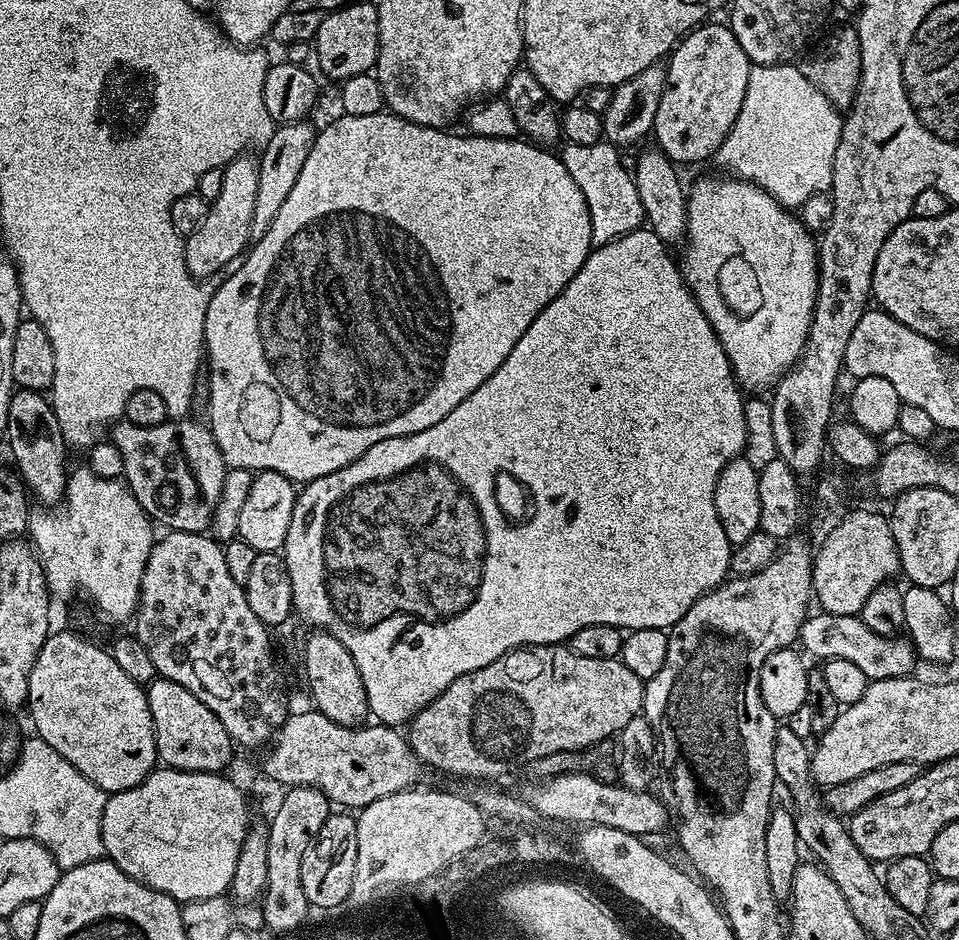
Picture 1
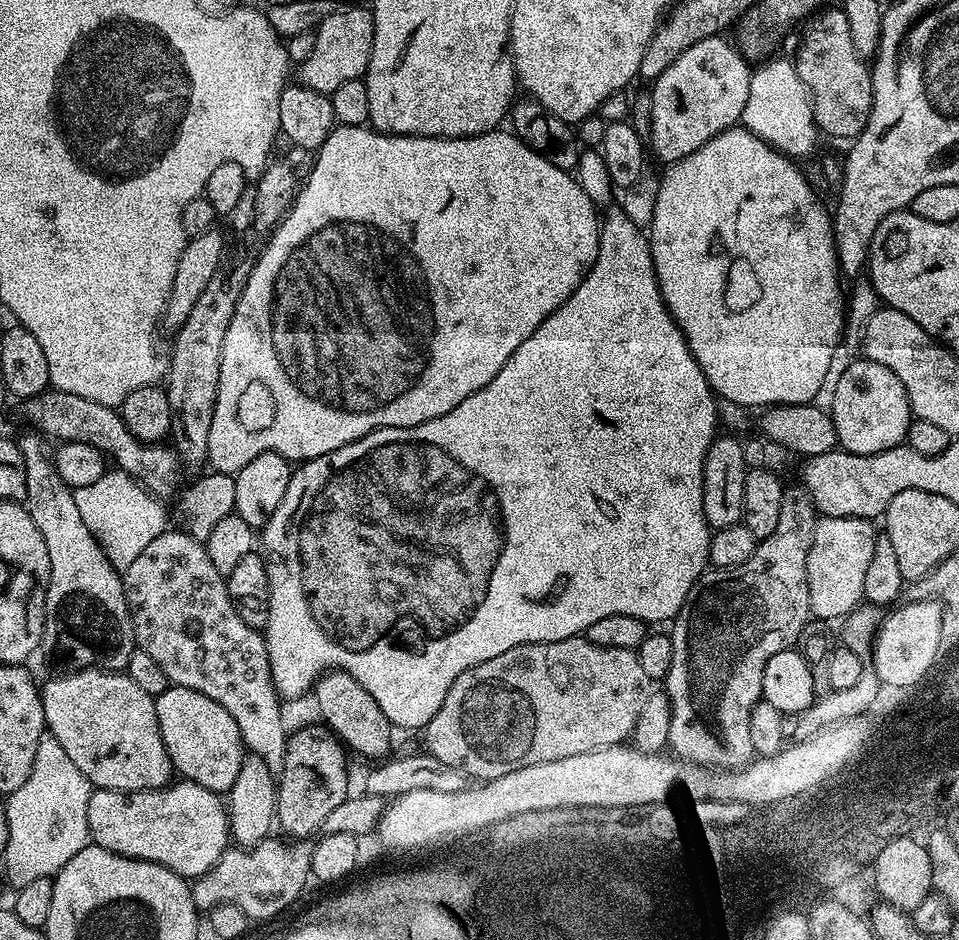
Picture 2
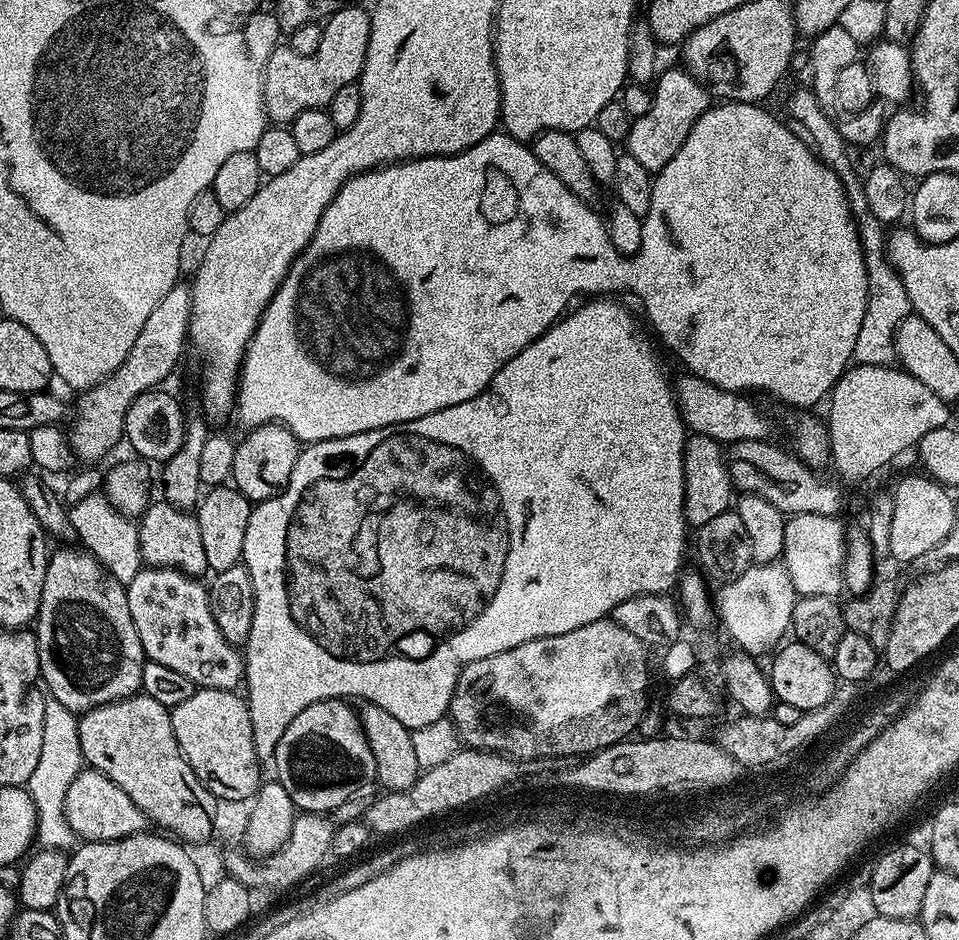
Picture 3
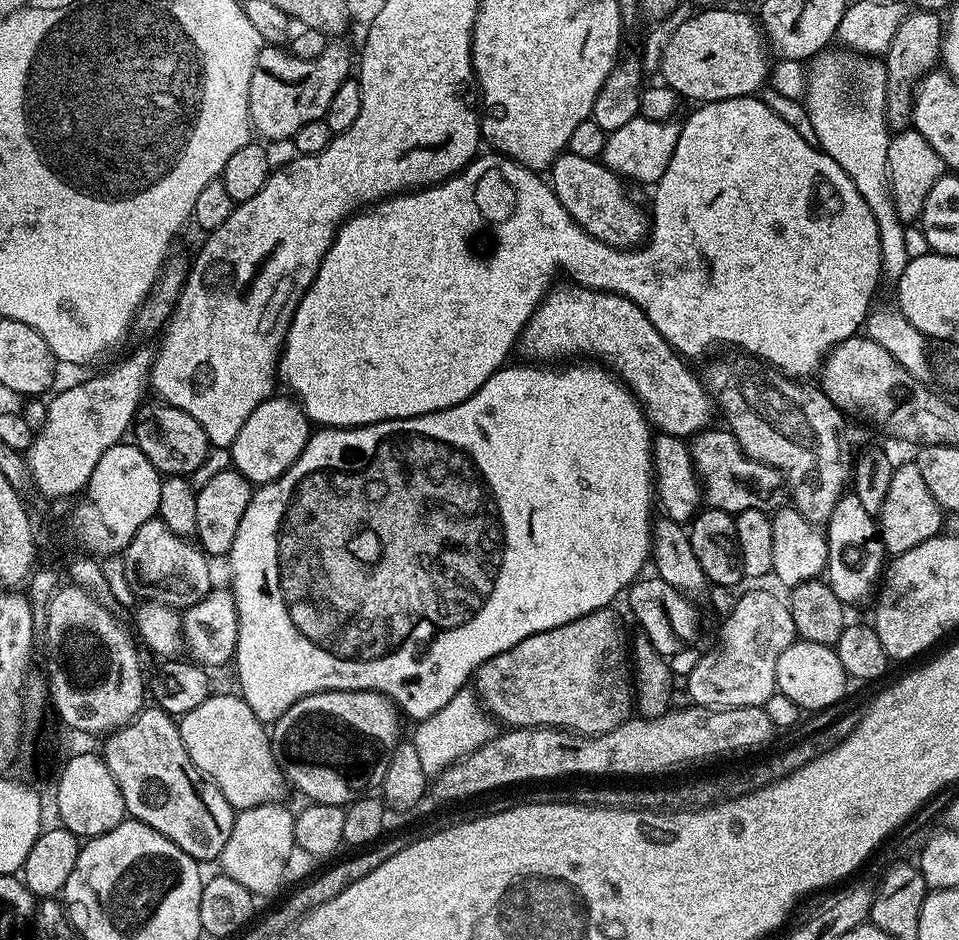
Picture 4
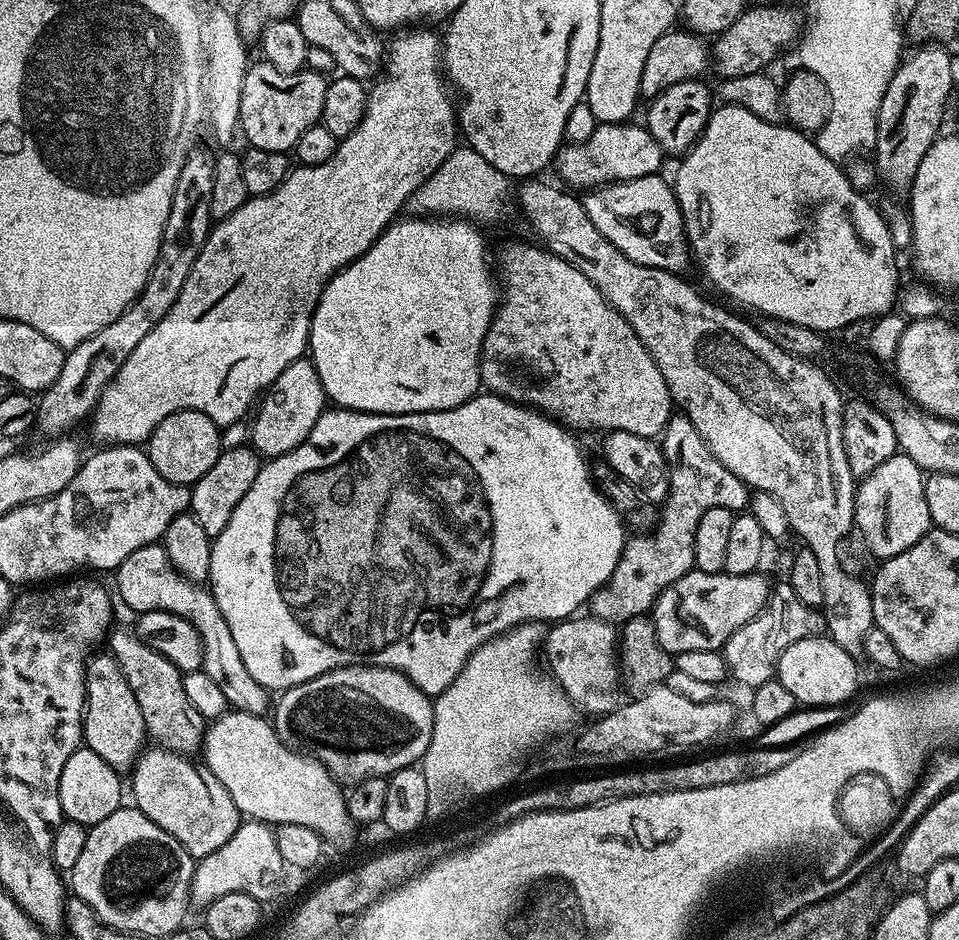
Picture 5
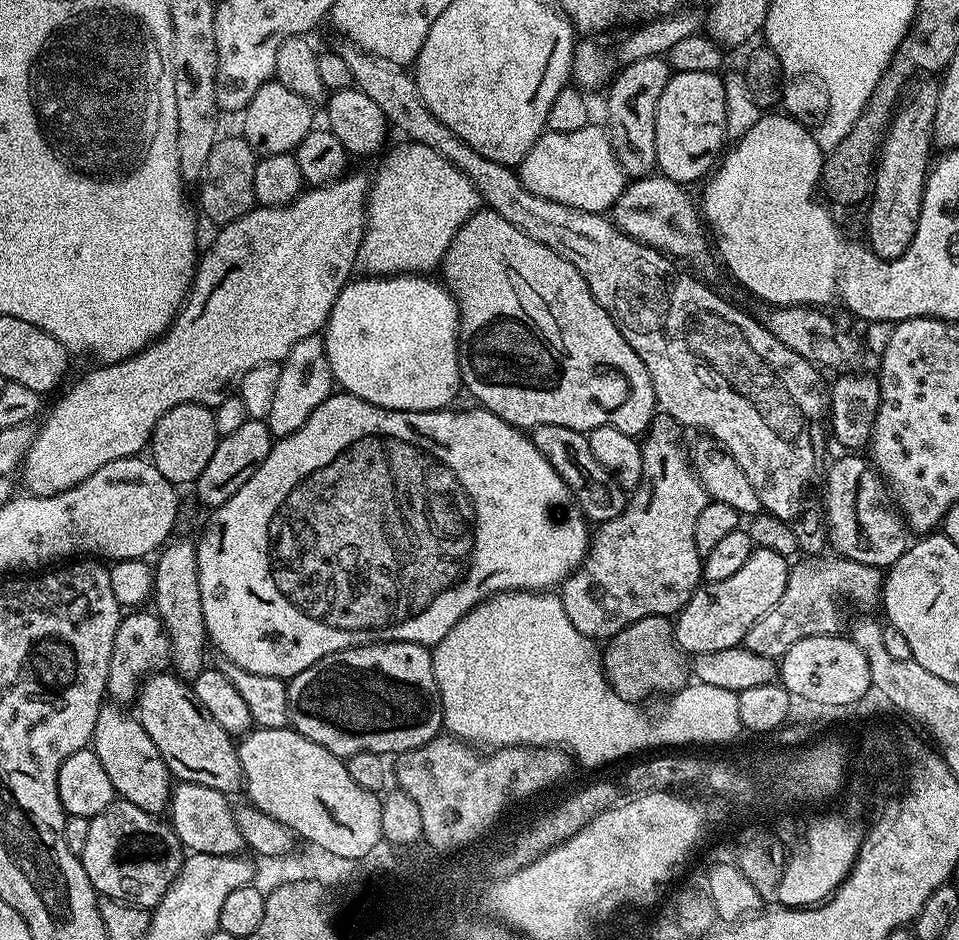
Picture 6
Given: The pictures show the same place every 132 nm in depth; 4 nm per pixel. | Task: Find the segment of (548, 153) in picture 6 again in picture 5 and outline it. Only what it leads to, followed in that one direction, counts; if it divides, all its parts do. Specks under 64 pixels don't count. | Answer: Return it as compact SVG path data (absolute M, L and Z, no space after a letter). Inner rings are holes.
M625 122L623 124L597 124L594 134L581 144L568 144L561 147L558 153L558 165L560 164L560 176L565 180L565 185L576 190L591 190L602 184L617 184L620 180L633 180L643 176L655 176L661 171L660 163L666 160L664 149L658 146L655 138L648 133L647 127L636 125L636 122Z

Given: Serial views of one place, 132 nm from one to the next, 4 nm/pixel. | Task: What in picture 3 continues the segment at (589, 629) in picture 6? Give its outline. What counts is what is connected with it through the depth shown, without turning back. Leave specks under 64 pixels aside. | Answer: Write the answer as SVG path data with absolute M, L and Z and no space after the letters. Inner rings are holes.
M747 440L731 445L728 473L733 489L743 494L753 492L758 498L778 506L778 510L788 516L798 514L822 514L839 517L844 508L845 489L839 483L819 480L817 469L803 464L791 451L783 452L778 445L768 440Z

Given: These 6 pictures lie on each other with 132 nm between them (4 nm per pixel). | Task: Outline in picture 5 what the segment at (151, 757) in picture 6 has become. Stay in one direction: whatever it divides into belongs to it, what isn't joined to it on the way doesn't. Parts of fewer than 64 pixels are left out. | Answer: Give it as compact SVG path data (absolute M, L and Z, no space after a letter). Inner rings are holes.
M111 654L93 655L84 669L84 680L86 694L83 743L115 772L131 773L136 766L136 759L146 747L146 733L138 698L134 698L134 690L130 690L130 682L126 682L122 666L118 666L115 656Z

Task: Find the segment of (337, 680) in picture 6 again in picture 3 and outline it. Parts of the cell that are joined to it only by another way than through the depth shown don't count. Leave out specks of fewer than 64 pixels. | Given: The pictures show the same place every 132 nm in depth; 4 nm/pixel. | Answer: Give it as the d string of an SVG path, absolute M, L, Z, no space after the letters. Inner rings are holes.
M323 700L322 702L314 702L310 706L306 706L306 710L302 710L302 714L298 714L298 718L294 718L294 722L290 722L290 726L286 726L286 734L282 734L282 738L278 738L278 746L274 757L274 765L276 764L275 779L280 781L282 786L286 786L286 794L290 794L290 798L296 804L297 809L301 813L315 812L317 814L332 814L342 803L351 797L354 790L361 789L362 786L373 783L376 780L376 763L374 756L370 750L370 746L366 742L366 734L364 727L360 724L360 718L355 707L351 708L351 703L339 700Z

